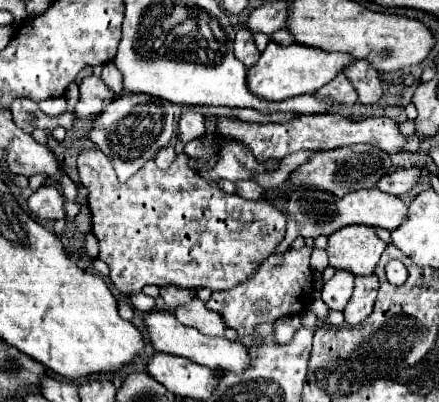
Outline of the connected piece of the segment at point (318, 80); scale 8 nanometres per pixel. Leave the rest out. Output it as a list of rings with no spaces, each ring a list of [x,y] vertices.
[[[269,41],[265,51],[261,53],[261,59],[247,69],[247,85],[253,95],[265,101],[285,101],[289,97],[315,93],[319,87],[329,83],[353,61],[355,59],[351,55],[343,55],[343,53],[327,53],[323,49],[299,45],[299,43],[279,45],[275,41]]]

